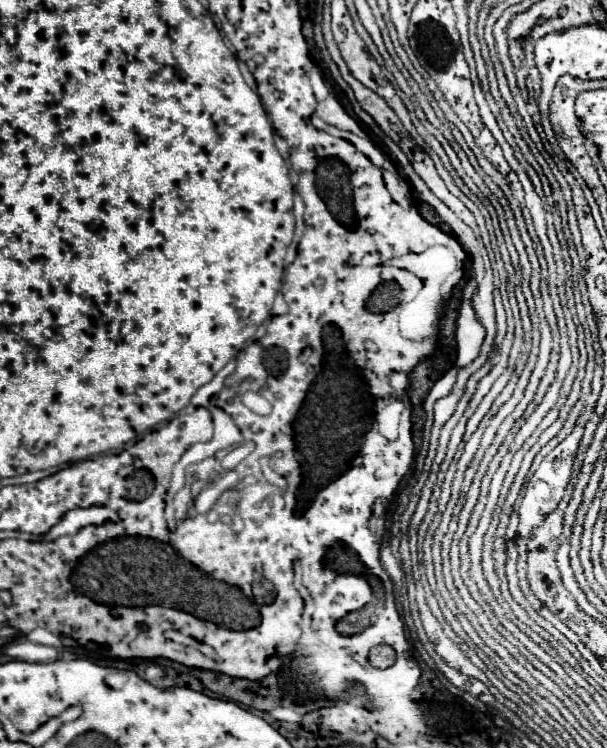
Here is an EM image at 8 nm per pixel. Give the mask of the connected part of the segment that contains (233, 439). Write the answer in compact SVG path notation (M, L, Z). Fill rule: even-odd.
M208 406L208 410L214 420L214 436L210 442L204 442L204 444L200 444L200 448L196 448L198 458L202 456L198 462L202 462L208 456L214 456L218 450L242 444L242 434L240 434L238 426L234 424L234 420L216 406Z

